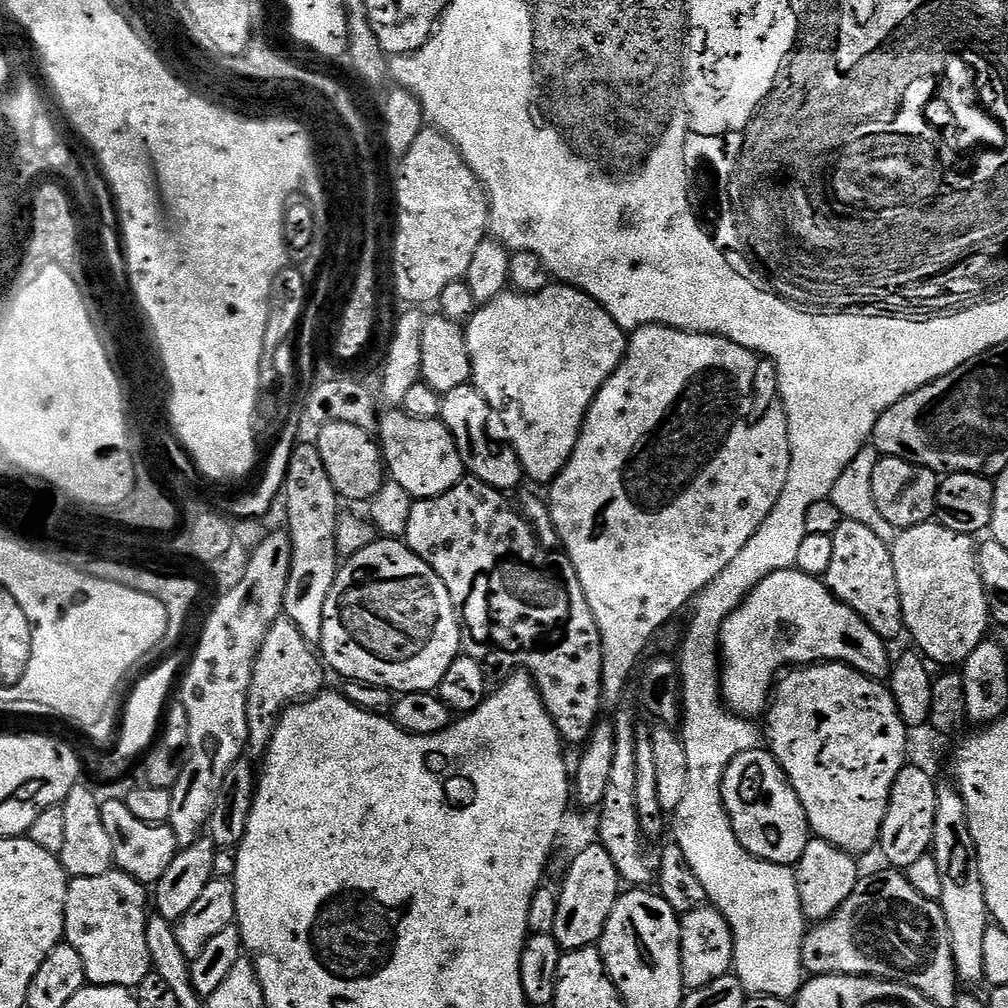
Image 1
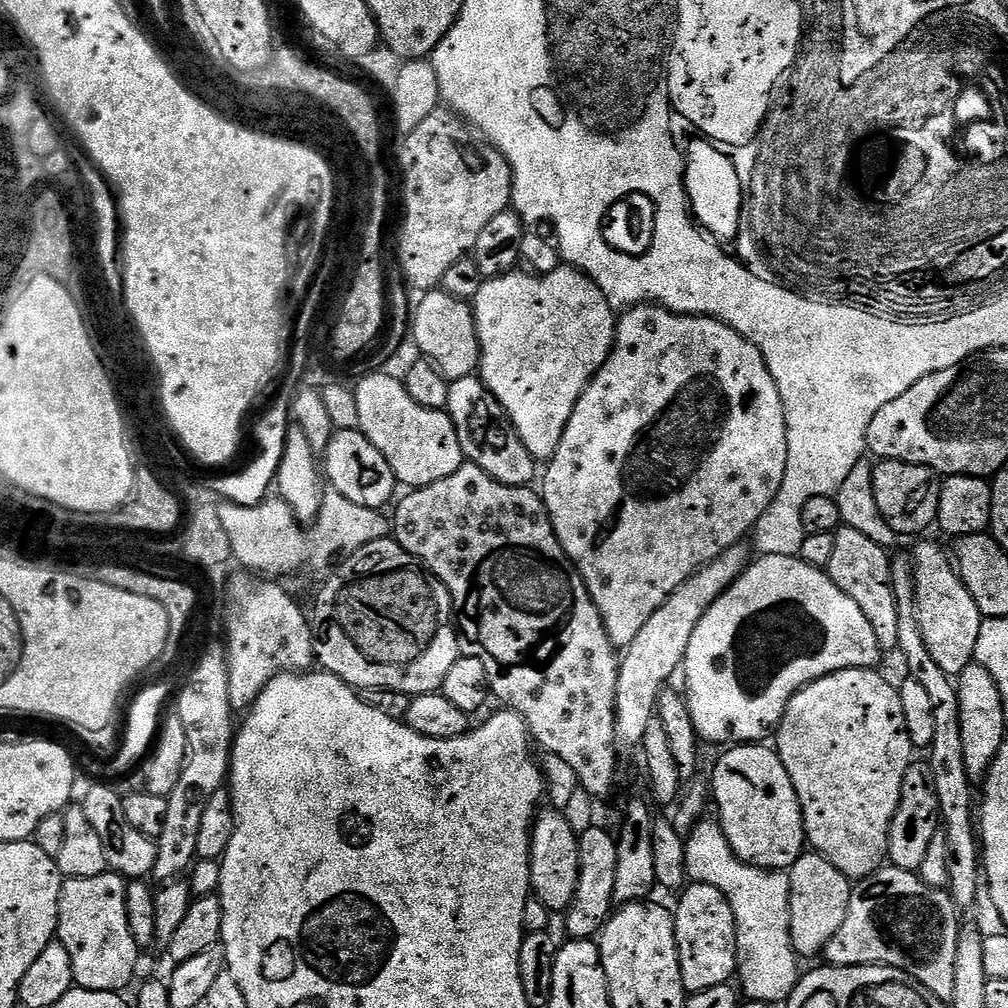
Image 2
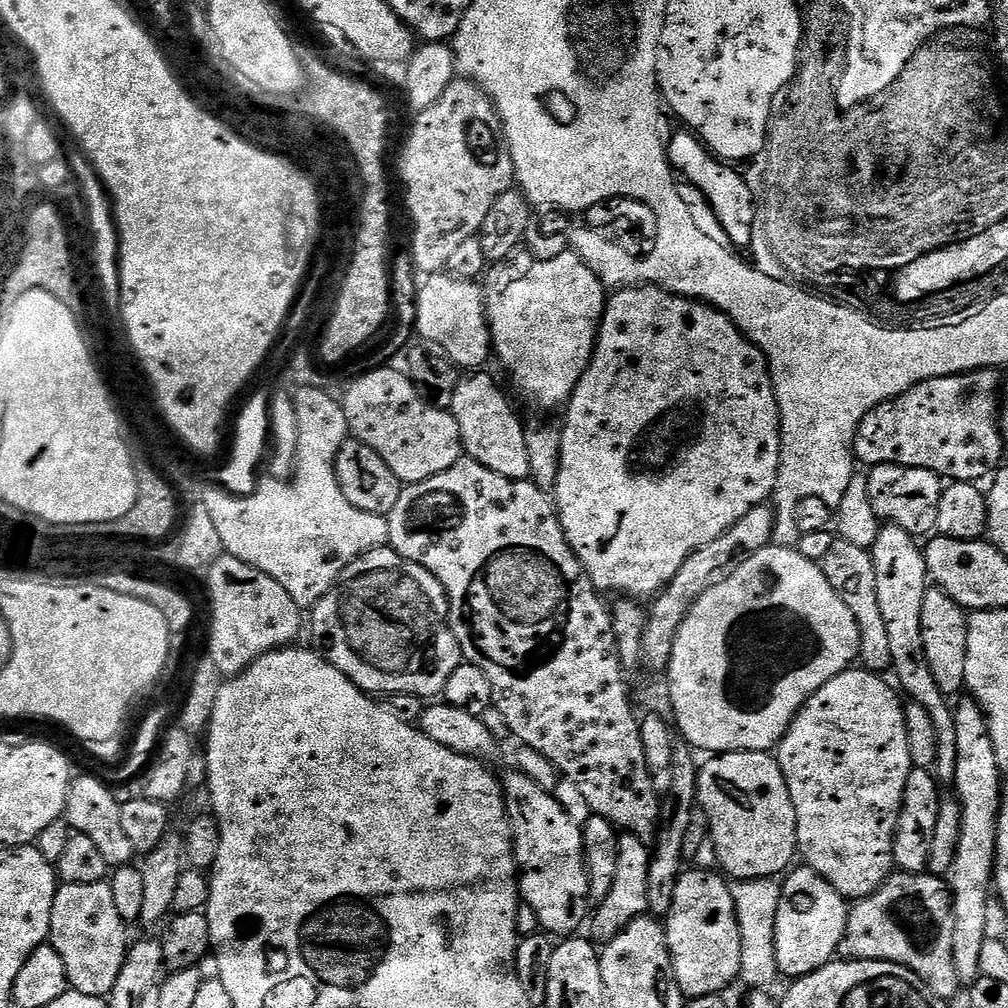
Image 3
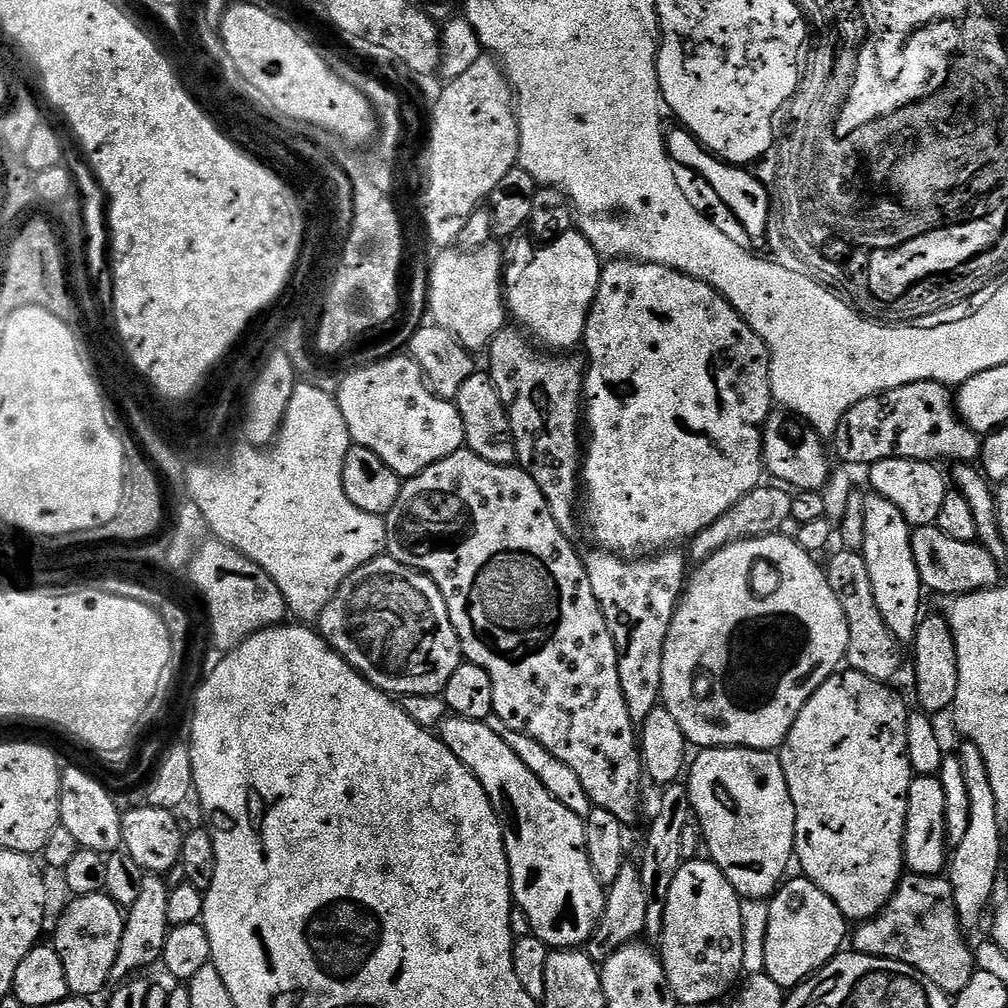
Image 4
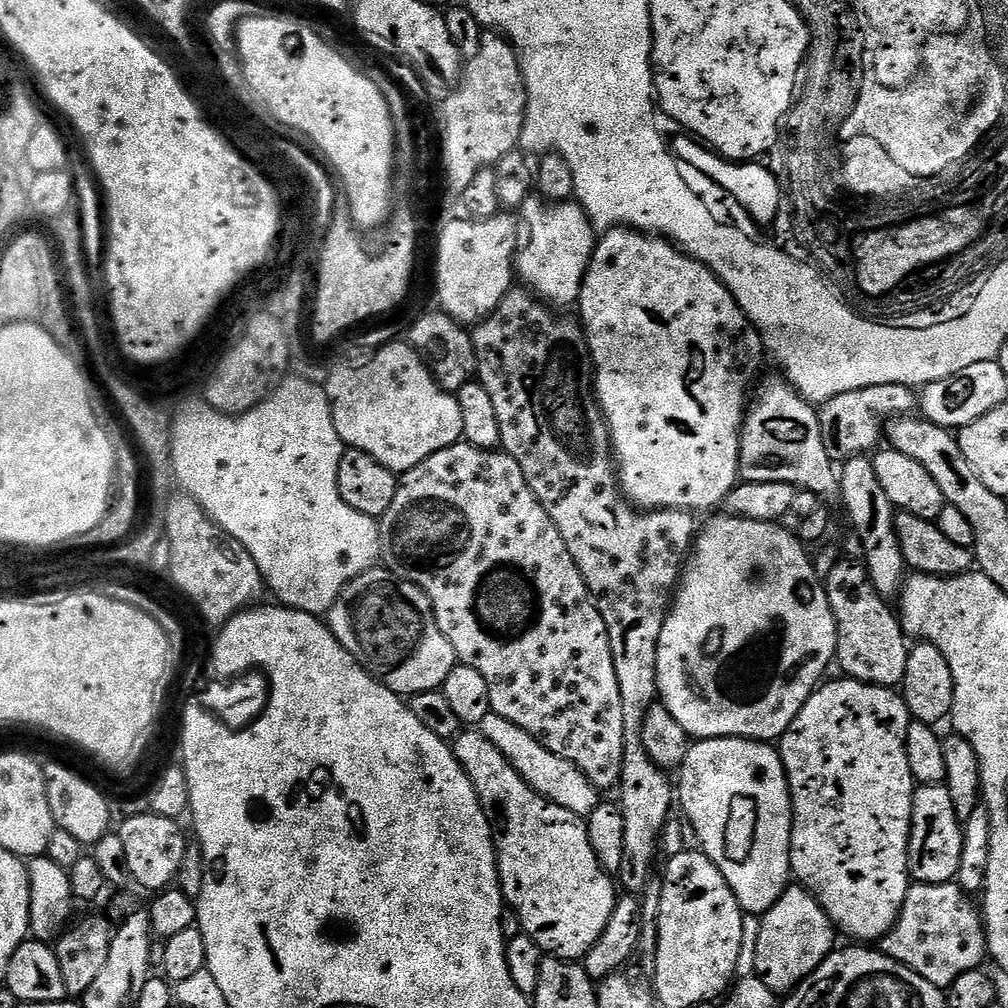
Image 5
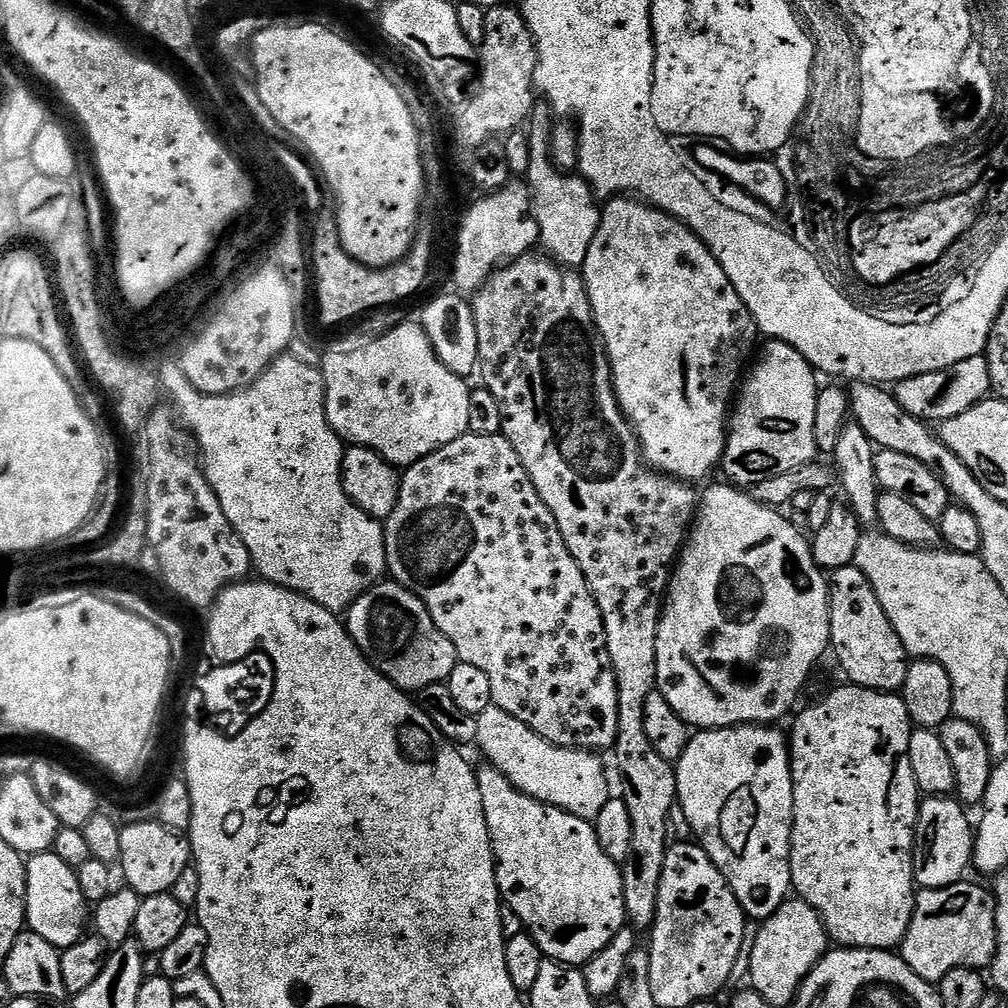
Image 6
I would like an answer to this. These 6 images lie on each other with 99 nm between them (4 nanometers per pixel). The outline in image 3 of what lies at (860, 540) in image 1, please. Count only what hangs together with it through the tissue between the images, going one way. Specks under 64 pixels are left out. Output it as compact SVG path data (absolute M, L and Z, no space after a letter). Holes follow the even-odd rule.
M843 538L833 539L830 550L824 555L822 567L830 586L843 598L854 618L858 622L860 635L859 659L868 670L884 670L892 663L890 658L889 633L886 621L882 618L882 609L878 606L878 586L874 584L874 562L869 549L856 546L854 542ZM864 660L864 661L863 661Z

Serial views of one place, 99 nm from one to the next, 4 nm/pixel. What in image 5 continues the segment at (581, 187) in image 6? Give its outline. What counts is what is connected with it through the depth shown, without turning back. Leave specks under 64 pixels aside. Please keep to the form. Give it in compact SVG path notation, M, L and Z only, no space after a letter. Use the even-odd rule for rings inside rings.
M529 198L522 207L522 213L528 219L529 228L526 243L514 261L515 271L541 301L557 309L568 310L571 304L573 307L579 301L596 249L597 229L593 228L592 221L576 202L547 204L539 198Z

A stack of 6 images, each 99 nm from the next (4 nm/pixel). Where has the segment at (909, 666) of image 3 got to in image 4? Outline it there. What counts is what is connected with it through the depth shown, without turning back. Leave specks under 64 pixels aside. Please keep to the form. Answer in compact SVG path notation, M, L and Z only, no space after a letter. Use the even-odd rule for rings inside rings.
M875 494L864 496L864 513L866 538L862 538L862 546L858 551L866 562L870 586L874 586L874 602L878 602L878 610L882 613L886 626L890 626L890 634L894 634L896 641L904 646L911 645L916 639L916 631L922 619L922 585L918 562L914 562L913 525L908 523L894 502Z

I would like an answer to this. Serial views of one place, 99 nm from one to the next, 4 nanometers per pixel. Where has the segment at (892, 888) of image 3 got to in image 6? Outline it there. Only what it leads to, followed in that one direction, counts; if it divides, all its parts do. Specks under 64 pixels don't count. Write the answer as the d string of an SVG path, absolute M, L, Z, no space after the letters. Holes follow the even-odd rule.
M965 878L945 888L920 888L916 893L912 921L898 945L898 952L906 966L923 980L938 982L955 968L984 970L996 957L996 902L993 893L989 889L987 892L980 884L971 884L970 880Z

